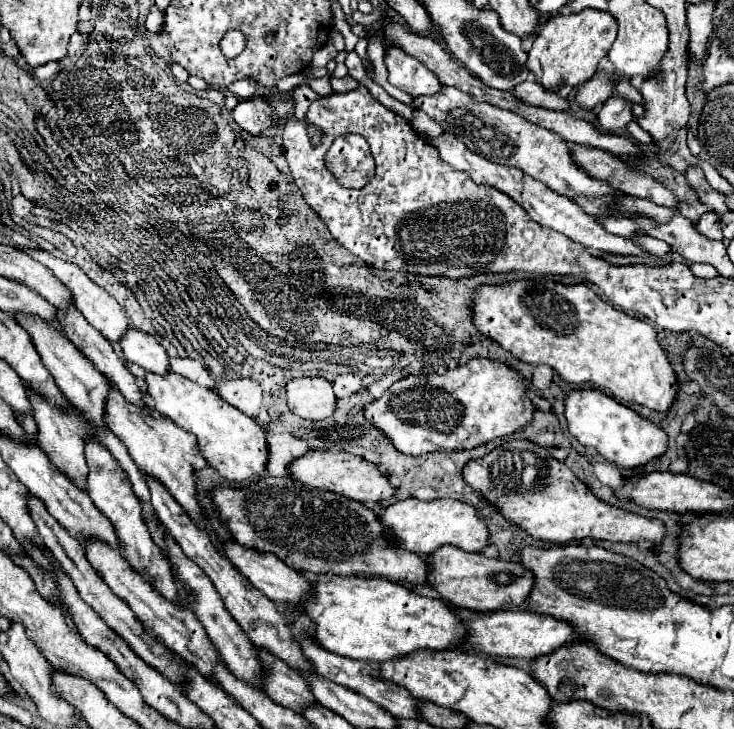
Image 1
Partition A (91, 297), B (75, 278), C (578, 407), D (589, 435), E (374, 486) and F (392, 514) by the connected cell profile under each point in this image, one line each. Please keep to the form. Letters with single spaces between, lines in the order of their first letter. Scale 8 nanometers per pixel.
A B
C D
E
F

